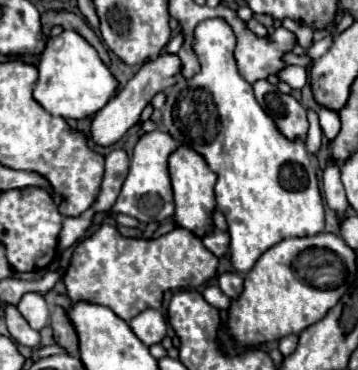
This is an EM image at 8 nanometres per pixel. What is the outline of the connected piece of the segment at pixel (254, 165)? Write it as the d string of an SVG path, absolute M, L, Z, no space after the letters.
M211 19L197 25L195 53L199 55L201 71L165 91L167 101L161 113L167 133L179 145L199 153L217 175L215 197L229 225L231 263L239 273L247 273L279 241L321 233L325 229L323 201L305 143L301 139L285 139L257 103L253 87L241 79L233 59L233 33L227 39L227 31L213 33L211 29Z

